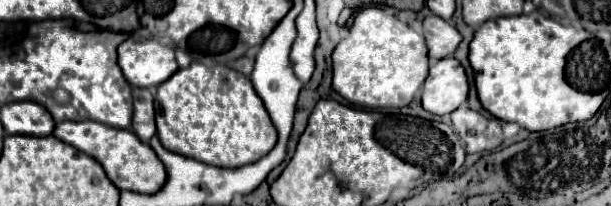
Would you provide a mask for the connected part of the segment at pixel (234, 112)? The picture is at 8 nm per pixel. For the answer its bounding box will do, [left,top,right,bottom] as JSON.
[155,58,277,168]

